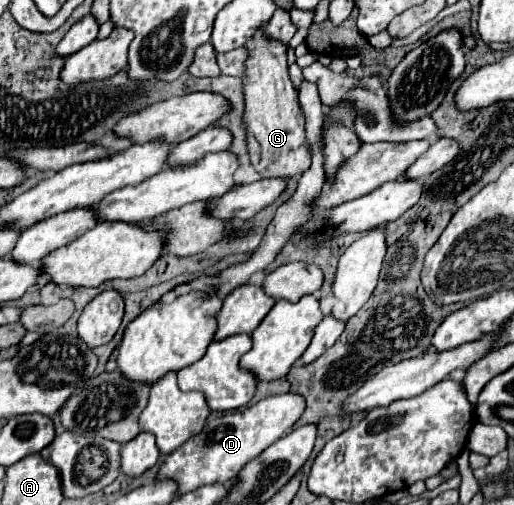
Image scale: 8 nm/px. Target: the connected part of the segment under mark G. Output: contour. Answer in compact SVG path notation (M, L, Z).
M257 28L251 38L253 48L245 60L245 112L243 126L247 130L247 152L253 168L261 178L293 178L311 164L303 140L303 114L299 112L297 92L287 72L287 46L281 40L265 36L265 28Z

